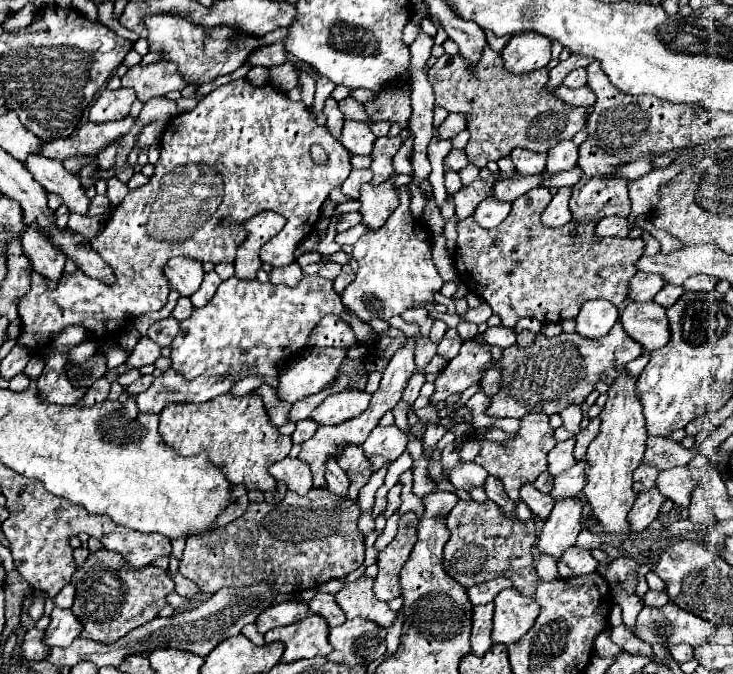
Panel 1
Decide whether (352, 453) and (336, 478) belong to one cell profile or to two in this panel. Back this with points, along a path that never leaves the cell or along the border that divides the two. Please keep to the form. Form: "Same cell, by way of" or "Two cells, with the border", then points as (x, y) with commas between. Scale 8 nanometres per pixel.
Two cells, with the border (336, 457), (339, 466), (345, 471), (345, 474), (347, 474), (348, 479), (350, 480), (348, 497)

